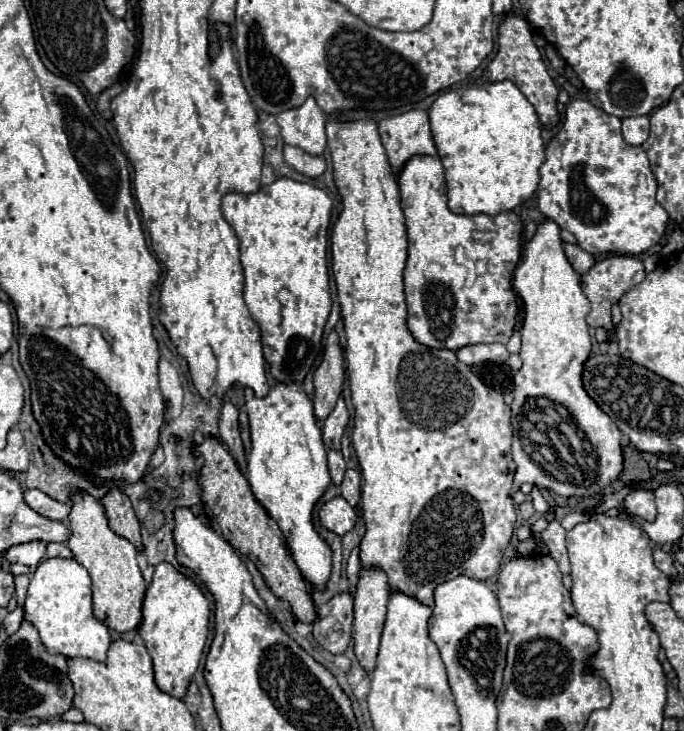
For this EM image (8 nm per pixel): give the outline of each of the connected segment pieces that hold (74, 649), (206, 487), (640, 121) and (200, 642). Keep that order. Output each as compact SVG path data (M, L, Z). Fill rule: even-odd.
M45 559L39 563L31 577L27 599L25 599L25 619L39 631L41 643L53 655L63 655L69 659L85 657L103 661L111 645L109 629L93 617L91 609L91 577L75 559Z
M205 439L205 443L197 447L197 455L203 455L203 459L205 459L205 465L201 469L203 501L213 511L213 519L219 525L221 535L231 545L235 545L241 555L255 561L259 573L265 577L273 595L283 601L289 601L291 613L297 621L301 621L301 623L317 621L317 611L313 607L311 593L307 589L303 575L299 573L299 567L295 565L295 561L291 557L285 537L283 537L281 529L277 527L277 523L269 517L265 507L253 497L251 485L245 479L245 475L239 471L237 461L217 439Z
M649 117L623 119L623 137L629 145L641 145L649 137Z
M159 563L155 567L153 581L145 591L143 623L139 635L153 659L155 683L161 691L183 699L209 635L209 599L201 587L187 575L179 573L171 563Z

